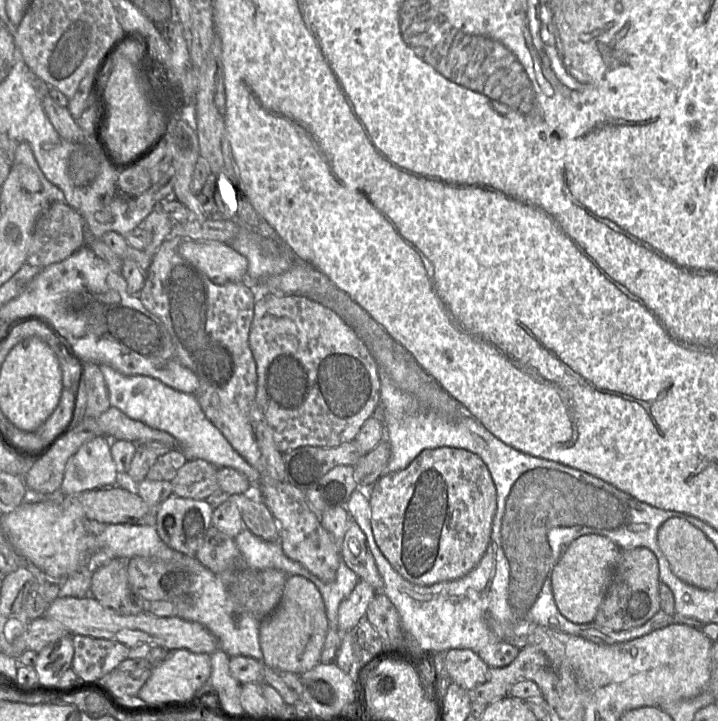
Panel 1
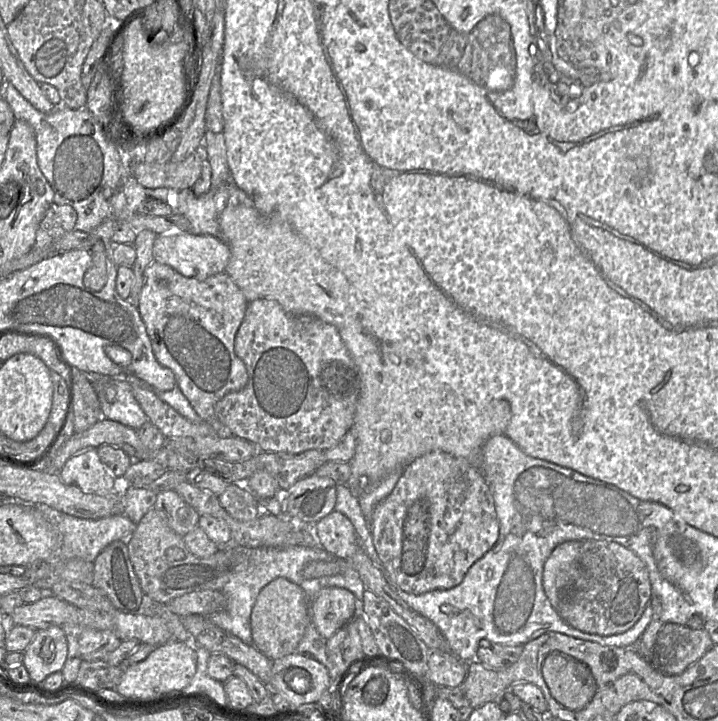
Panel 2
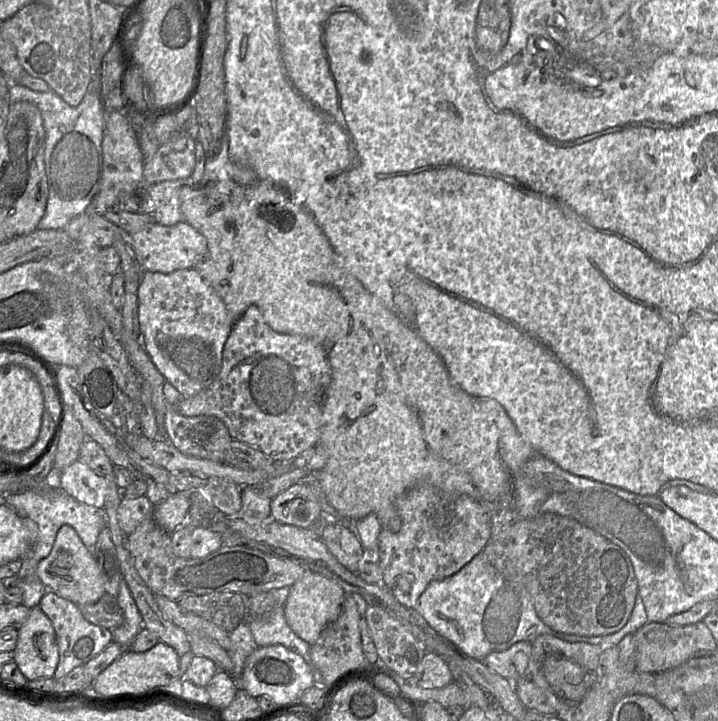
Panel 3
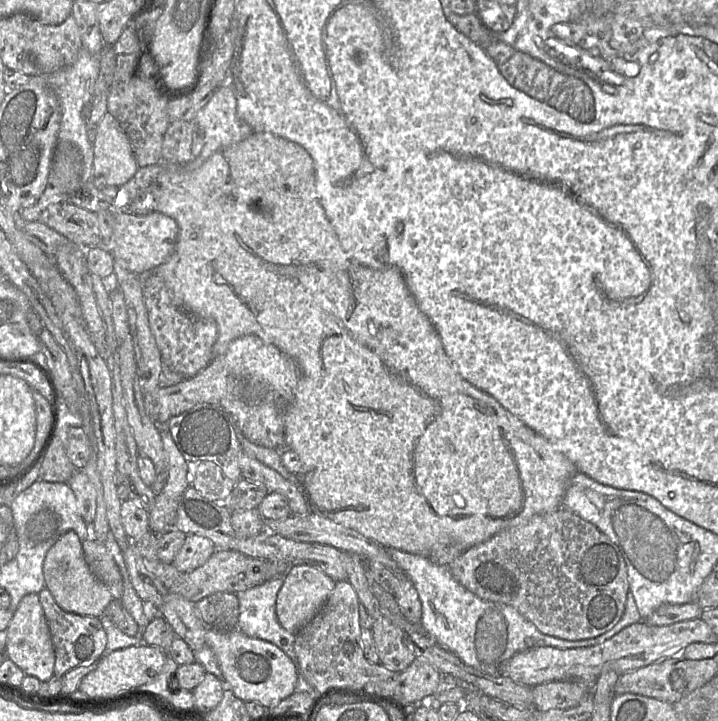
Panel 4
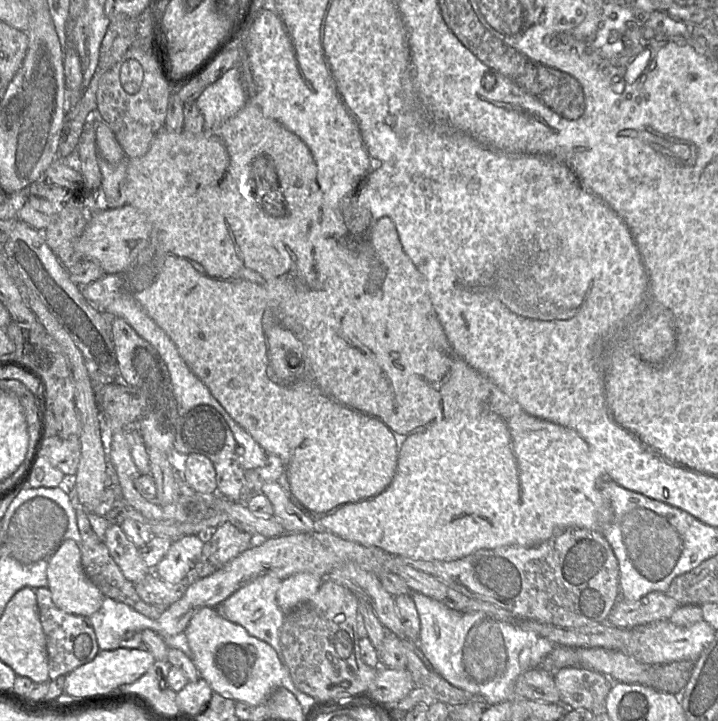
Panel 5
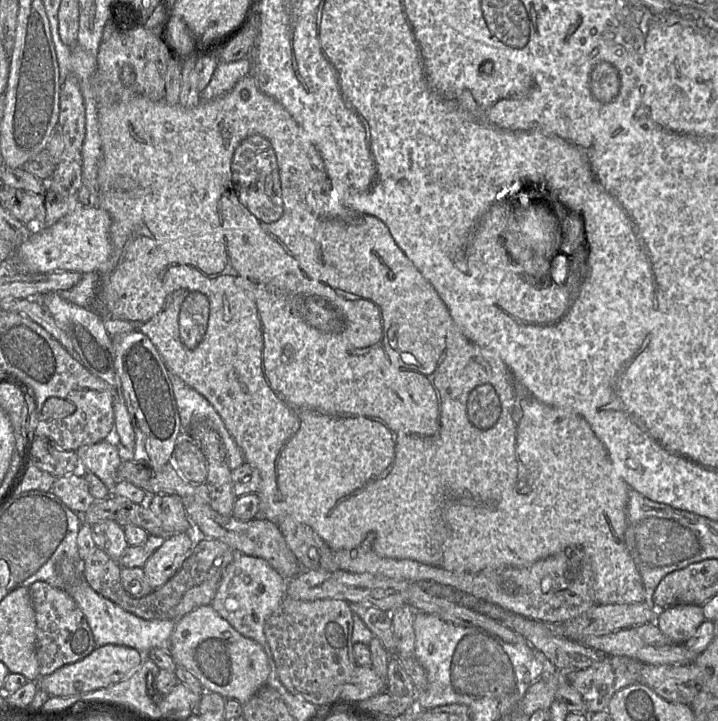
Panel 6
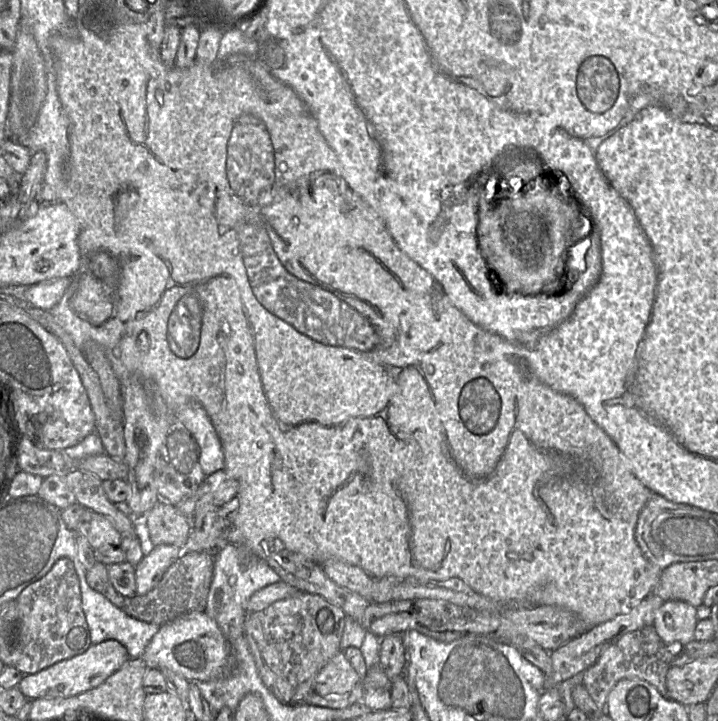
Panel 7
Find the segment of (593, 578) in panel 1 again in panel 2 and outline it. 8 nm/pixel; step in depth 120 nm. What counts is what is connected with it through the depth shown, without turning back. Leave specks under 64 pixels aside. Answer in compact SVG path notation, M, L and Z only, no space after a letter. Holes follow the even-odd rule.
M565 541L552 551L544 564L543 587L551 605L558 607L562 591L579 577L578 559L582 541Z

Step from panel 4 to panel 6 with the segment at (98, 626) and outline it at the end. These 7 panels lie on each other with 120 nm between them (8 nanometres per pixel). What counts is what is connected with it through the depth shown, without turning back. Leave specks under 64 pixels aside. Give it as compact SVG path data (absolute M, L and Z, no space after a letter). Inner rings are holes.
M37 581L29 587L36 616L36 657L40 676L84 659L95 648L91 629L75 600L63 589Z

